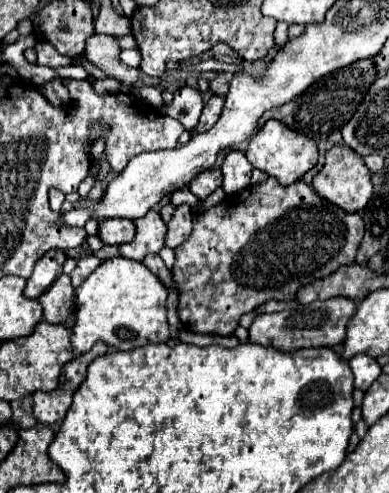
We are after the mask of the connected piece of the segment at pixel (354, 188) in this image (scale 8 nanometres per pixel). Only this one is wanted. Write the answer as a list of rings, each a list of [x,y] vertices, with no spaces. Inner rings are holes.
[[[345,144],[333,146],[325,154],[325,166],[313,178],[313,188],[317,188],[317,194],[321,194],[323,198],[327,198],[335,206],[341,206],[343,210],[349,210],[349,212],[357,212],[357,210],[365,208],[365,204],[369,202],[369,198],[373,194],[369,168],[365,166],[363,158],[357,156],[357,152]]]

